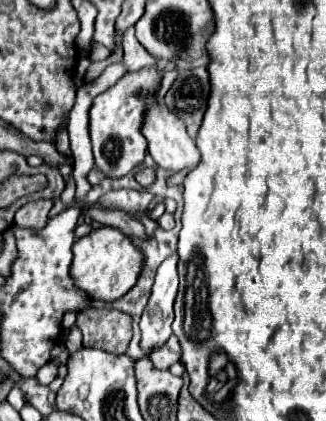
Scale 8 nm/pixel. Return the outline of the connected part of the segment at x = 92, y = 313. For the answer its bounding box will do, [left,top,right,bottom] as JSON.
[77,308,129,354]

